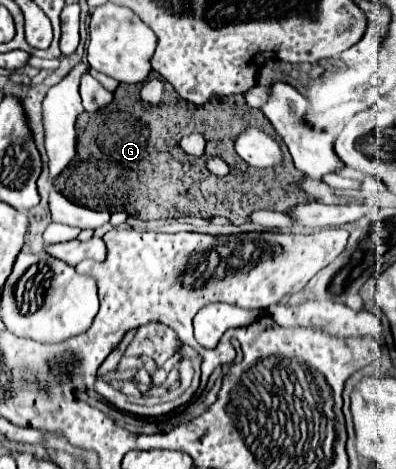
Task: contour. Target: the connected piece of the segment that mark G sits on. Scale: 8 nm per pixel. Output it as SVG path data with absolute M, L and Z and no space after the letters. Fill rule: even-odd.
M120 84L114 92L114 100L100 108L98 112L82 112L76 120L78 144L76 156L66 166L66 170L54 180L54 188L68 198L70 202L92 208L92 210L106 210L106 212L126 212L140 220L160 220L160 218L180 218L180 216L198 216L198 218L212 218L212 216L226 216L232 224L248 222L250 212L254 210L276 210L284 212L296 204L304 204L304 194L292 194L296 190L296 182L302 180L302 174L292 166L290 152L284 150L284 160L280 166L272 170L258 170L248 166L236 152L234 140L238 134L248 126L268 124L264 114L258 108L250 108L244 100L244 94L228 96L228 98L212 98L206 106L192 106L176 92L166 94L166 102L160 106L150 106L140 98L142 84ZM190 132L200 132L206 138L206 152L200 158L184 154L180 148L180 138ZM214 156L220 156L230 166L230 172L224 178L210 174L206 162Z

